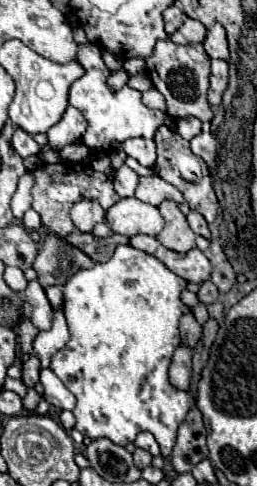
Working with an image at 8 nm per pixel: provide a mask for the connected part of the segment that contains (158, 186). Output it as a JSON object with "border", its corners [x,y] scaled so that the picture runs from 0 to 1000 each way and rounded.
{"border":[[[549,364],[541,381],[533,381],[533,393],[525,393],[525,405],[580,418],[580,422],[595,422],[595,426],[611,426],[642,409],[665,409],[696,422],[696,430],[720,442],[735,438],[735,422],[720,418],[704,393],[681,389],[673,381],[658,381],[650,372],[634,372],[626,364]]]}

